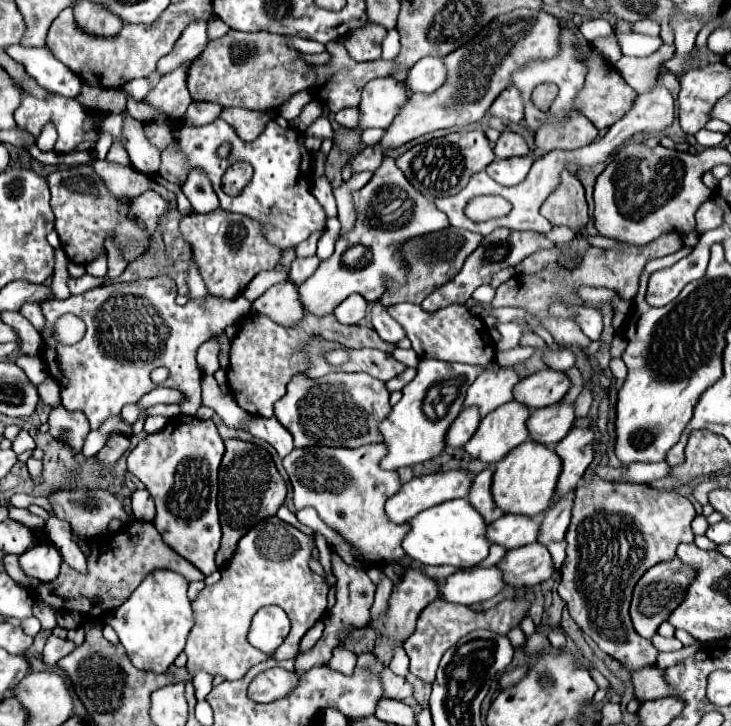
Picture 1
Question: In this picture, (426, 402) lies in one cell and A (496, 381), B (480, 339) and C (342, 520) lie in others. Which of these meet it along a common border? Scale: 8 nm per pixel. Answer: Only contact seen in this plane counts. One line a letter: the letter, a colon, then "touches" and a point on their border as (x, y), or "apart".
A: touches (470, 385)
B: touches (452, 362)
C: touches (383, 457)

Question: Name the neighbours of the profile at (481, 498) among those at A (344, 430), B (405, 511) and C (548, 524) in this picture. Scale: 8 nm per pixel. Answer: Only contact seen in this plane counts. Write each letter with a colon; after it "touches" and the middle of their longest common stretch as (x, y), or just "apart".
A: apart
B: touches (469, 487)
C: apart

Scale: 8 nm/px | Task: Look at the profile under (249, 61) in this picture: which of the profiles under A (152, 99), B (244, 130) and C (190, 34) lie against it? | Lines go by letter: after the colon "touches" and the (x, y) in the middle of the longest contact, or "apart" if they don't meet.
A: touches (186, 84)
B: touches (249, 109)
C: touches (199, 53)

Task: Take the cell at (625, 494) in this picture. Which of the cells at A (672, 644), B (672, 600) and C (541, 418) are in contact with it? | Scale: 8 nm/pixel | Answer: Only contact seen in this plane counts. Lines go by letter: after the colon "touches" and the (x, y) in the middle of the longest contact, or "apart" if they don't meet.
A: touches (654, 645)
B: touches (632, 594)
C: apart

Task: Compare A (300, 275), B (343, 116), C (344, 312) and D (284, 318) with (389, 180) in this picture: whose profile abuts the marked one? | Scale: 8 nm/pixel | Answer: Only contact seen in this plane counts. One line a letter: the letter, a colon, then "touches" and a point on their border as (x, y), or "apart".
A: touches (311, 275)
B: apart
C: touches (350, 295)
D: touches (300, 300)

